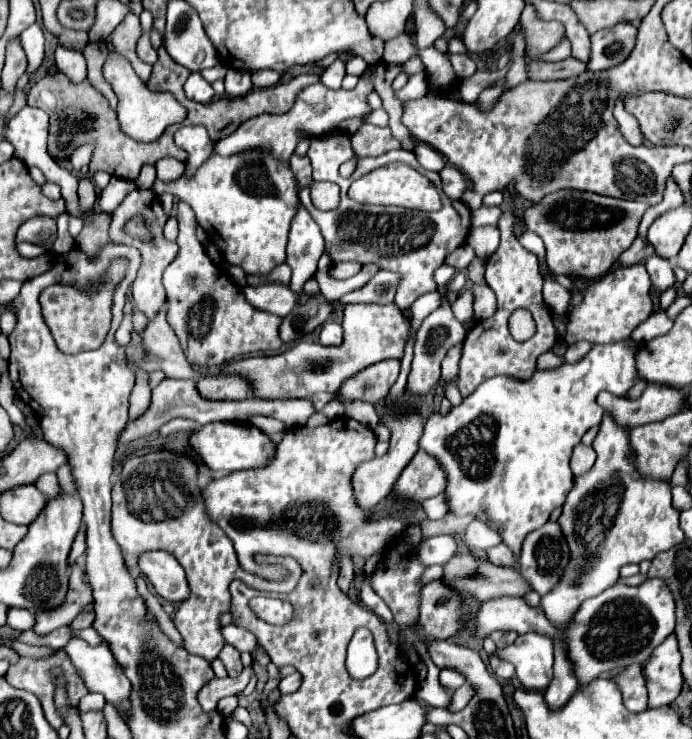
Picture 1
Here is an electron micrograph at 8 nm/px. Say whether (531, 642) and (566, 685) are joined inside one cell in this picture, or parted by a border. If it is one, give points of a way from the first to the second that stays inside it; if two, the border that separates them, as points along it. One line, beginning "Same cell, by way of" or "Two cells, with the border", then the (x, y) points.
Two cells, with the border (543, 692), (546, 691), (546, 689), (548, 689), (549, 684), (552, 682), (554, 676), (553, 666), (555, 663), (555, 657), (553, 642)

